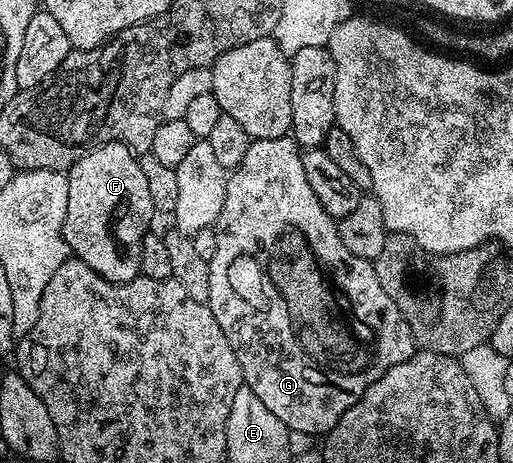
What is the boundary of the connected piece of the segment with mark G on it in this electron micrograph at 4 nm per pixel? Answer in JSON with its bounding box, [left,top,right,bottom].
[206,136,418,436]

